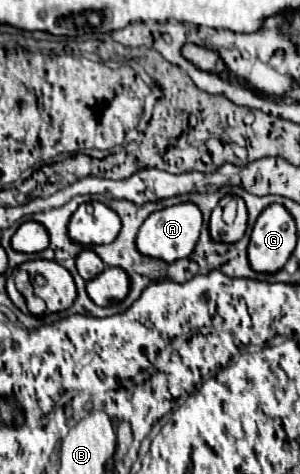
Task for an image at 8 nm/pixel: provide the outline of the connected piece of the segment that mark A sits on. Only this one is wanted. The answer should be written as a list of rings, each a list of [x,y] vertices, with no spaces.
[[[187,201],[187,203],[165,207],[161,211],[151,213],[145,219],[145,223],[141,225],[139,235],[137,235],[137,249],[143,255],[155,257],[155,259],[165,259],[167,263],[173,263],[185,255],[191,255],[193,247],[197,245],[199,233],[201,233],[201,225],[203,225],[203,215],[195,203]]]

